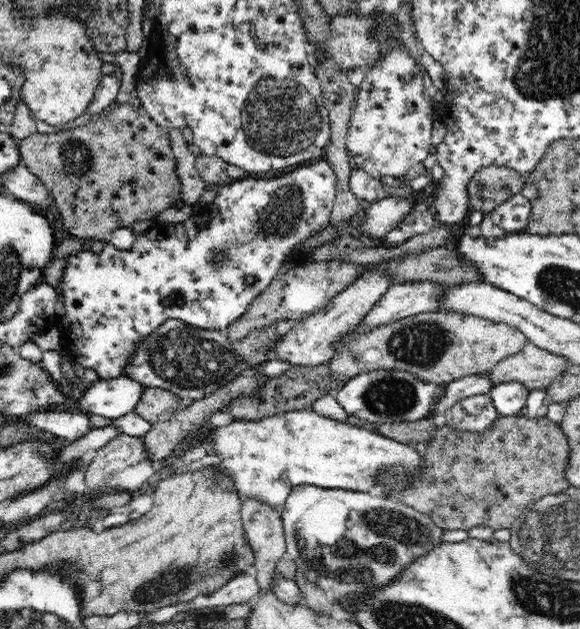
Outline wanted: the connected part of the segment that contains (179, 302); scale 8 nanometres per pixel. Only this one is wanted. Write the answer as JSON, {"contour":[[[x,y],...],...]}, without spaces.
{"contour":[[[320,159],[313,161],[308,166],[300,166],[296,169],[288,170],[280,179],[250,179],[240,178],[228,183],[228,187],[223,185],[215,197],[214,201],[209,204],[196,207],[195,213],[186,221],[176,224],[157,225],[141,234],[136,234],[134,246],[130,250],[120,250],[116,246],[108,243],[102,253],[93,253],[88,251],[78,252],[66,259],[66,269],[60,281],[60,293],[64,299],[65,314],[58,317],[56,324],[60,332],[60,344],[63,347],[64,355],[68,355],[86,368],[94,369],[99,375],[99,379],[112,380],[117,377],[125,376],[126,367],[132,363],[134,354],[138,353],[140,343],[144,343],[154,331],[161,327],[166,320],[180,320],[191,326],[207,330],[223,330],[236,323],[242,315],[247,312],[249,305],[257,299],[258,295],[269,287],[270,283],[276,279],[278,273],[282,271],[285,260],[296,249],[300,249],[304,241],[312,239],[316,233],[322,233],[326,224],[330,224],[333,205],[337,193],[336,174],[332,166],[325,160]]]}

